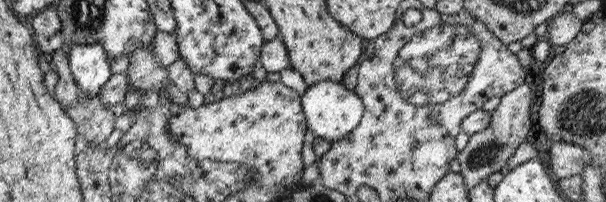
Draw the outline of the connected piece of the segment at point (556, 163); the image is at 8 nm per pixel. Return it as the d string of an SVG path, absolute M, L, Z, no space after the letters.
M554 139L544 155L547 156L547 167L558 178L580 175L582 166L589 161L589 156L582 147L560 139Z

